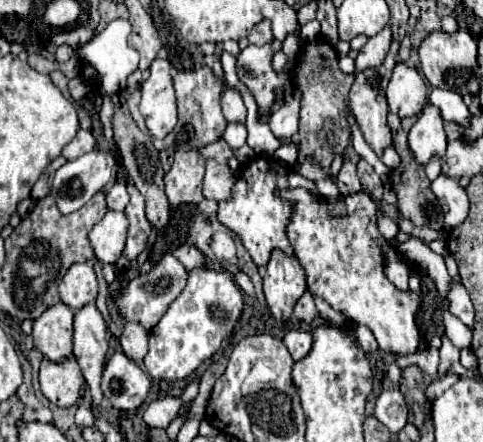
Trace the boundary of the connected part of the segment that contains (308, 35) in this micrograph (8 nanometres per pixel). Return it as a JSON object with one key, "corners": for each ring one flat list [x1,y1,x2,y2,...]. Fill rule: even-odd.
{"corners":[[318,19,308,21,306,25,302,26,300,37,306,39,306,41,310,41,310,39,318,39,318,37,320,37,320,23,318,23]]}

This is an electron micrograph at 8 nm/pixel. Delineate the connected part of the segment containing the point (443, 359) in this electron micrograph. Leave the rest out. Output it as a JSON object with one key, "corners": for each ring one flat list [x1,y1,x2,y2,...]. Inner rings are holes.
{"corners":[[444,335,442,337,442,347,440,347,440,367,438,367,438,375,436,377,442,377,448,369,458,371,458,375,466,373,466,369,460,365,460,349,454,347,450,343,450,339]]}

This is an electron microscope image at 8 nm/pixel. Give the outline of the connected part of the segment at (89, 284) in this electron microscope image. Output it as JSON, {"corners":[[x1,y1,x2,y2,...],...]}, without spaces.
{"corners":[[74,263,60,281,58,291,62,303,66,303,74,311,84,307,86,303,94,303,98,295,94,269,88,263]]}

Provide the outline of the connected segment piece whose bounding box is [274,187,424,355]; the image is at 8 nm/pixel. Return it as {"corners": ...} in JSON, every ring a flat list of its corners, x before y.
{"corners":[[304,187,276,189,274,193,292,205,286,233,306,273,308,291,322,297,334,311,366,325,382,351,396,355,416,353,420,343,416,313,422,307,424,295,422,291,400,291,384,275,386,259,382,247,394,249,398,241,388,241,380,235,376,203,362,191,350,195,340,193,334,201,318,197]]}

